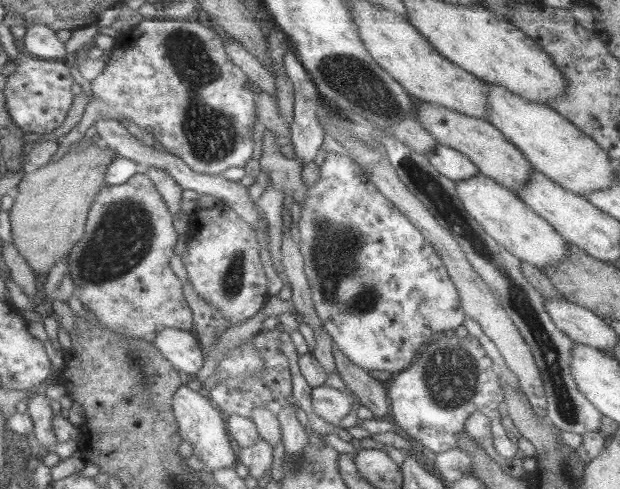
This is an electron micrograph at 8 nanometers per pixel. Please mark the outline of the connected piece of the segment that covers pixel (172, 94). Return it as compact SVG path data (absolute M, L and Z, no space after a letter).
M193 16L188 18L182 18L179 20L167 20L159 21L157 19L144 19L135 28L121 32L118 37L114 38L114 46L108 53L108 64L103 67L103 71L91 80L91 98L89 99L81 118L74 127L63 136L61 143L61 150L68 149L79 143L83 138L83 134L89 126L91 126L97 120L103 118L115 119L123 118L123 120L130 120L133 124L143 128L145 132L150 132L159 142L159 144L171 155L179 158L191 171L199 174L213 174L219 175L228 168L245 167L251 154L253 154L253 139L251 138L251 131L257 125L256 122L256 107L254 104L254 98L256 97L256 86L249 83L248 77L243 75L243 72L239 67L234 66L224 50L223 37L221 33L215 27L211 25L201 26L199 22L193 19Z

